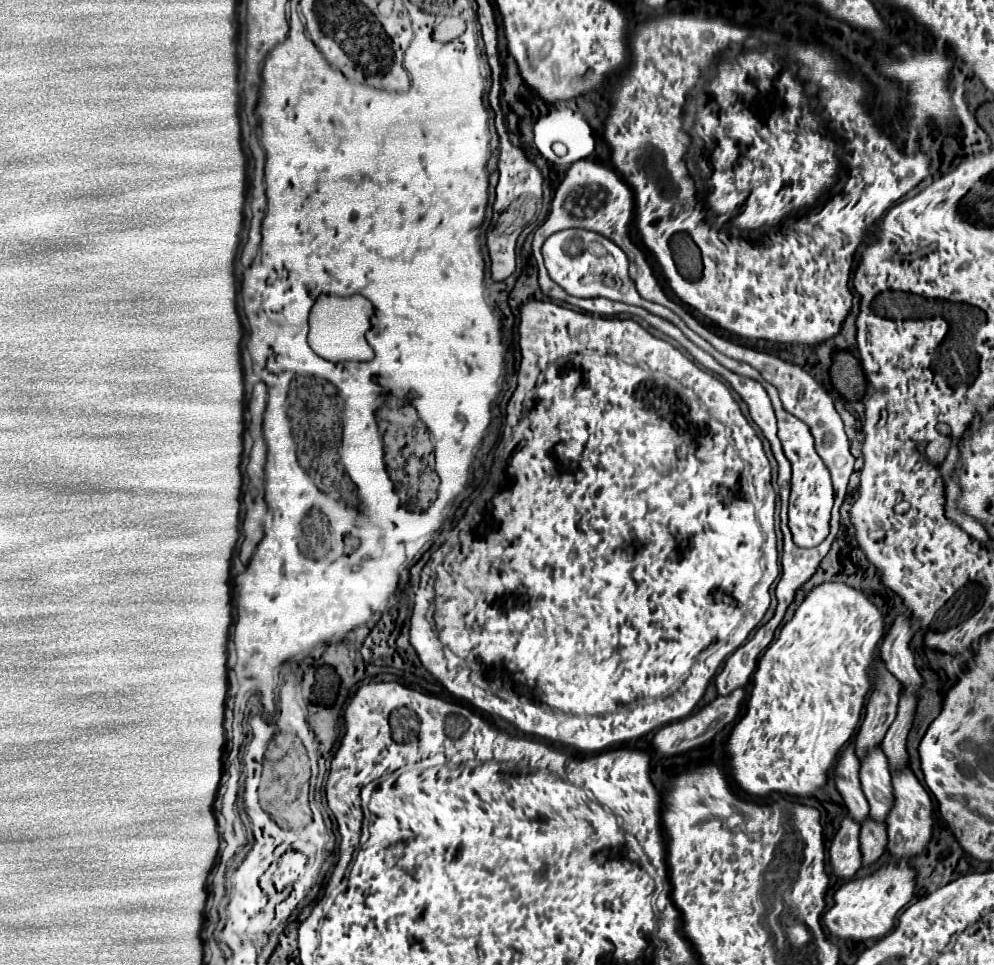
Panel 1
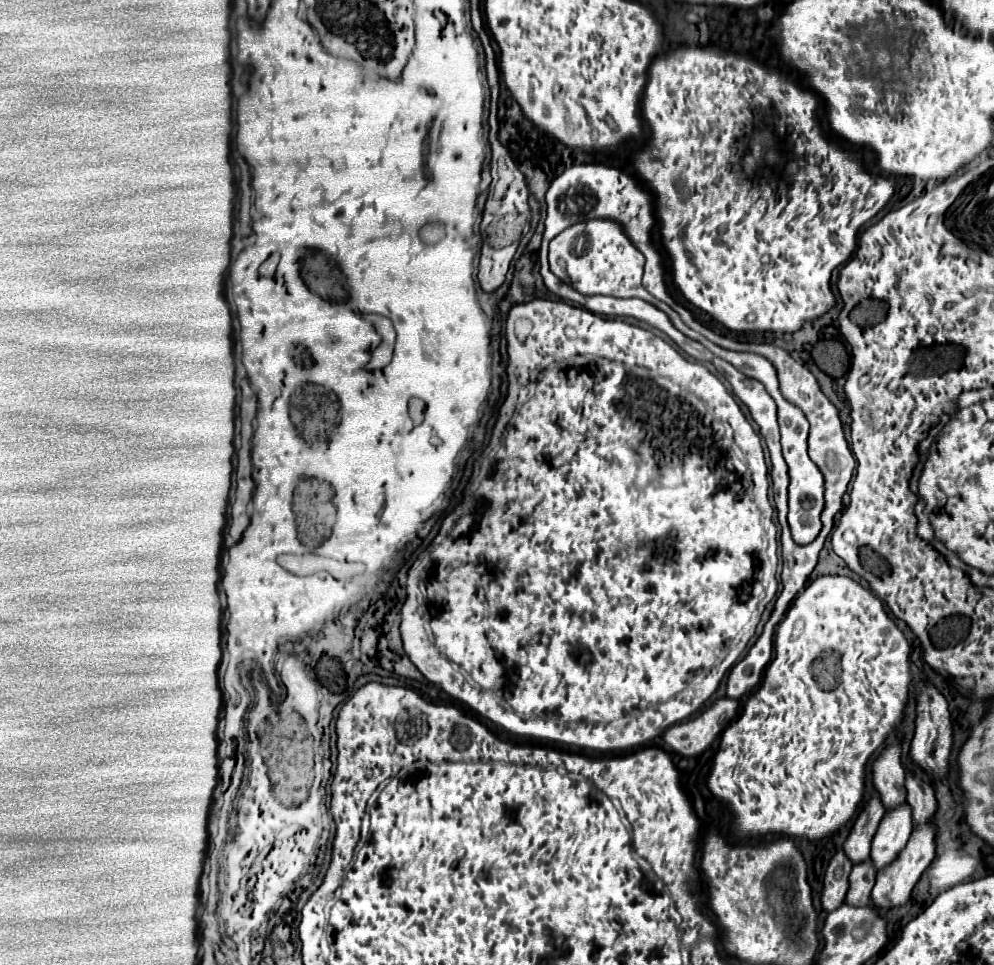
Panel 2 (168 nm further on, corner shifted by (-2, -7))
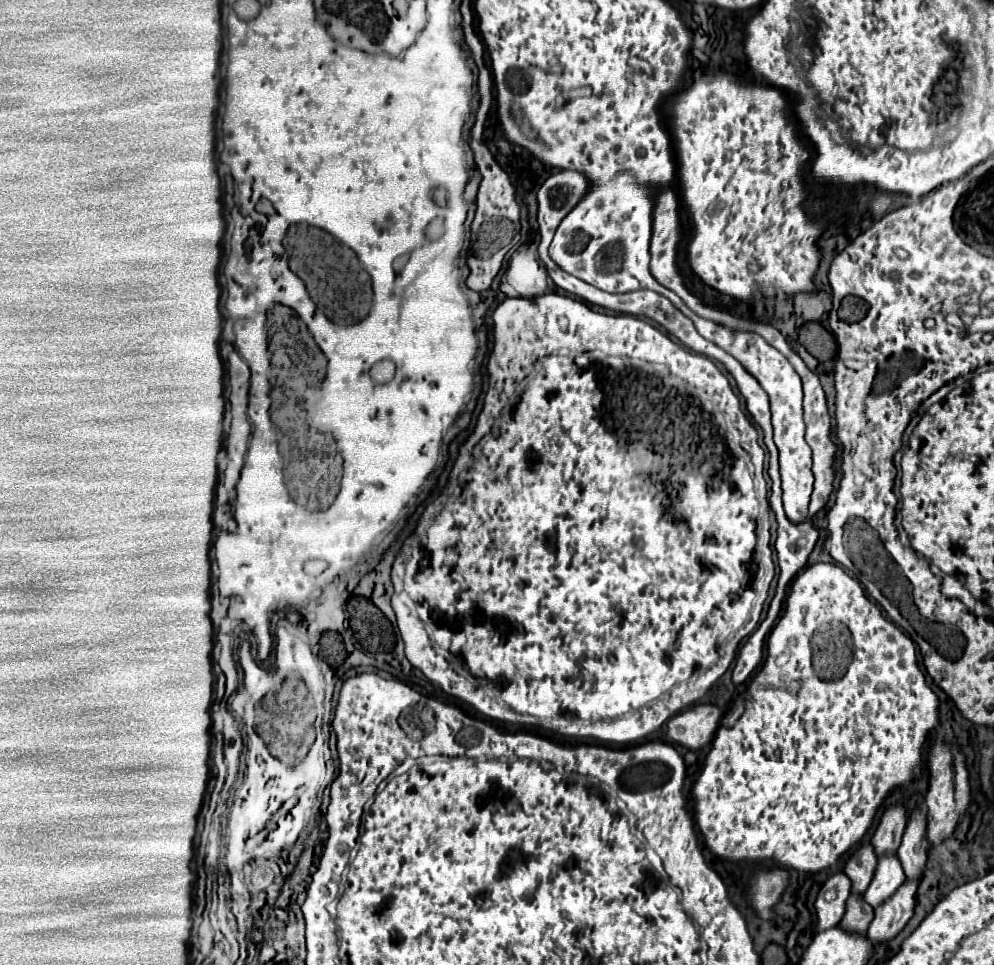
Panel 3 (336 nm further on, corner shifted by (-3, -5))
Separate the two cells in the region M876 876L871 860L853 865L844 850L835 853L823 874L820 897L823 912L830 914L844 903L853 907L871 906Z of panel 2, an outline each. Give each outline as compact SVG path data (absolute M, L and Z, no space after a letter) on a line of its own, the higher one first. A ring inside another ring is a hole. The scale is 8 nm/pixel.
M844 850L835 853L823 874L820 902L825 913L832 913L845 903L849 888L849 875L853 863L847 859Z
M871 860L853 865L849 875L849 888L845 903L853 905L853 907L871 906L871 892L876 876L876 870L874 870Z

